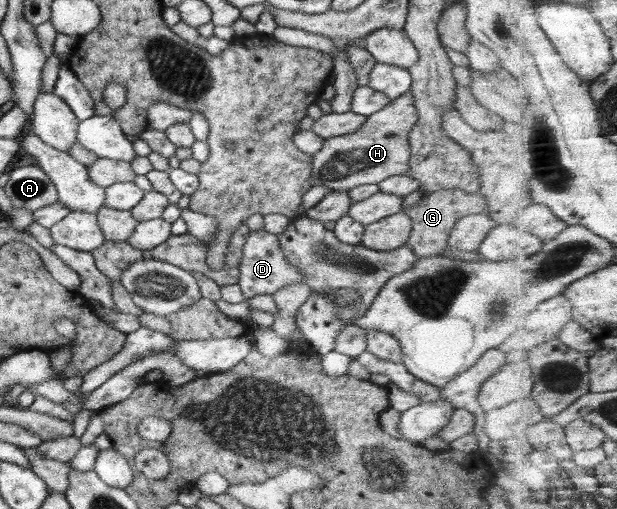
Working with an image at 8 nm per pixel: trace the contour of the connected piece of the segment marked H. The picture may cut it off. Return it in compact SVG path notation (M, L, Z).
M407 91L399 98L392 99L384 109L367 116L365 123L357 131L325 139L322 148L312 155L312 185L325 186L329 191L348 192L358 185L378 184L391 176L406 174L410 162L410 145L407 137L411 128L417 124L417 115L414 97Z

